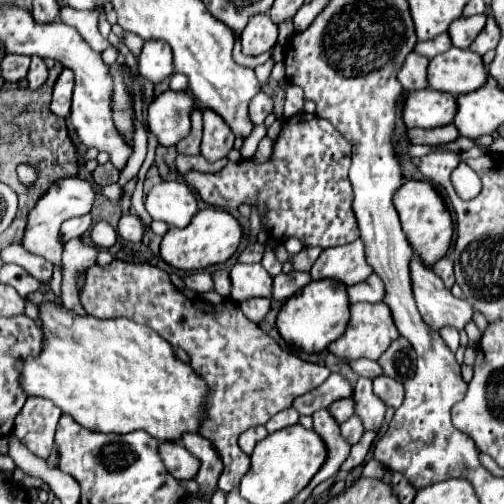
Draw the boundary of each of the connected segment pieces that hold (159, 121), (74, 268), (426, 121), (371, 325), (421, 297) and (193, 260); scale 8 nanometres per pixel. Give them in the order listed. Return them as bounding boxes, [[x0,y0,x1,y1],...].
[[148,90,194,146],[62,238,100,314],[402,90,454,128],[328,302,400,360],[410,256,472,330],[160,208,242,272]]

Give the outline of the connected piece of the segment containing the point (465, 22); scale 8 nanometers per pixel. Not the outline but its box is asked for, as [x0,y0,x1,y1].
[448,14,486,50]

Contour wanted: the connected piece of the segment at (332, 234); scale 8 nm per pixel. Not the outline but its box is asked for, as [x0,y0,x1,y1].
[184,112,358,246]

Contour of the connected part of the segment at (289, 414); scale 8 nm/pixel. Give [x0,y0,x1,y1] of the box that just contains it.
[266,408,298,434]

